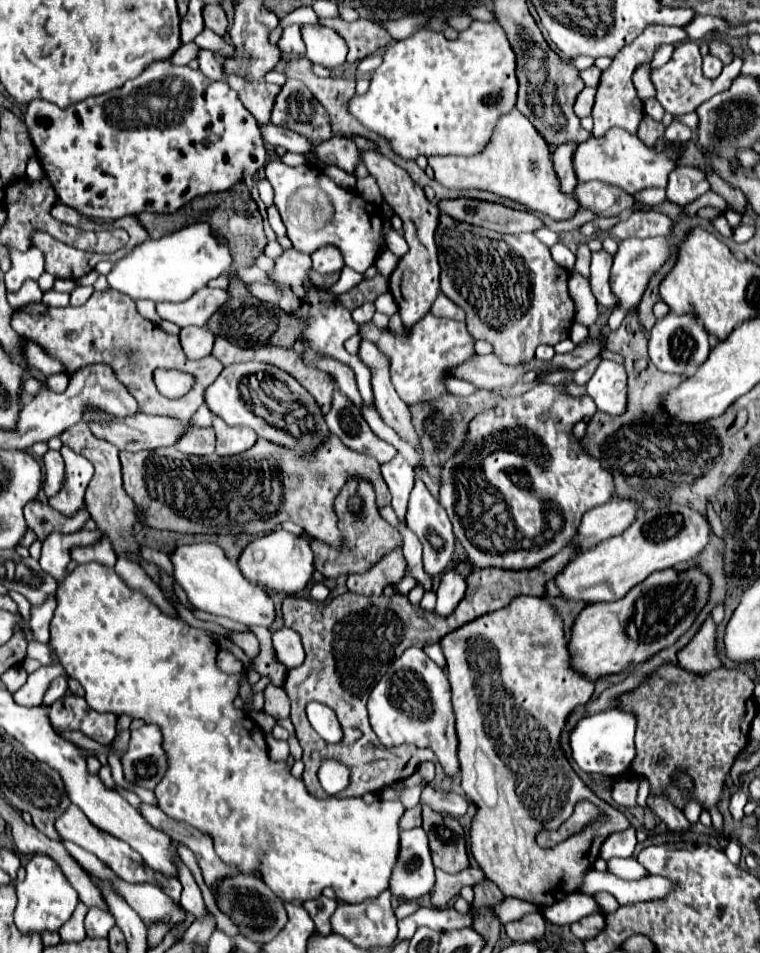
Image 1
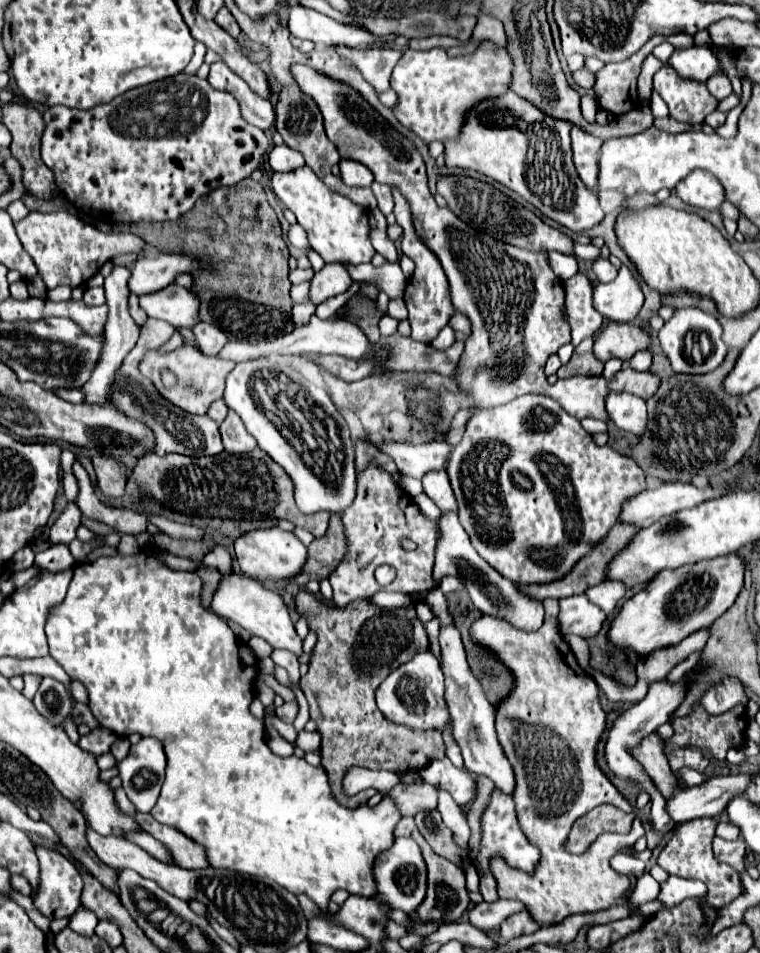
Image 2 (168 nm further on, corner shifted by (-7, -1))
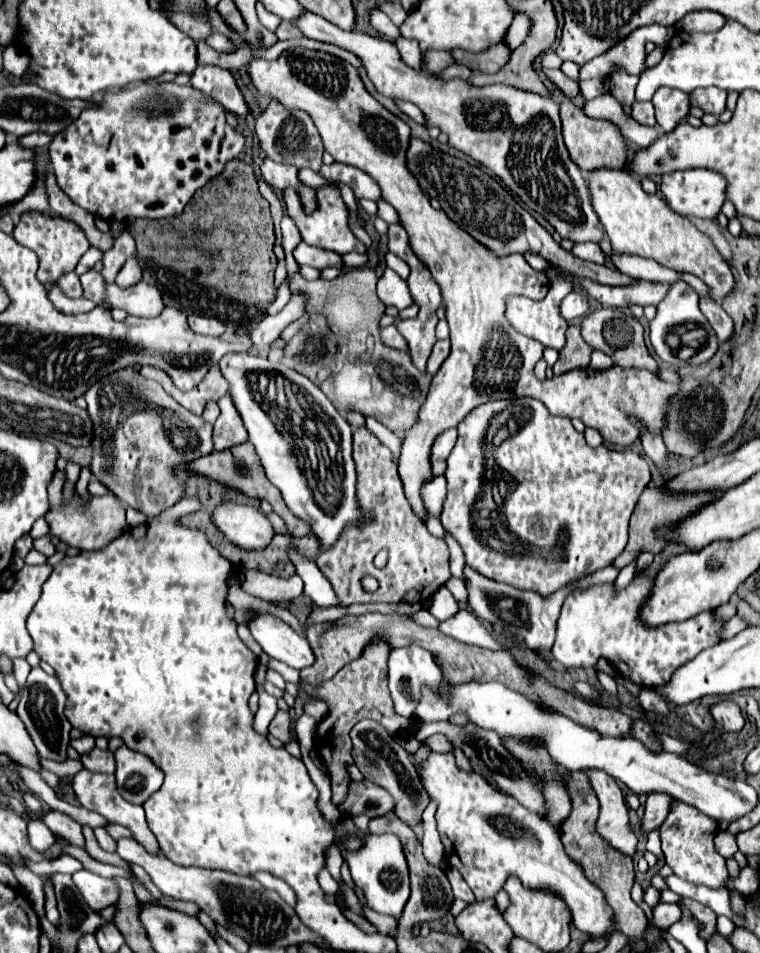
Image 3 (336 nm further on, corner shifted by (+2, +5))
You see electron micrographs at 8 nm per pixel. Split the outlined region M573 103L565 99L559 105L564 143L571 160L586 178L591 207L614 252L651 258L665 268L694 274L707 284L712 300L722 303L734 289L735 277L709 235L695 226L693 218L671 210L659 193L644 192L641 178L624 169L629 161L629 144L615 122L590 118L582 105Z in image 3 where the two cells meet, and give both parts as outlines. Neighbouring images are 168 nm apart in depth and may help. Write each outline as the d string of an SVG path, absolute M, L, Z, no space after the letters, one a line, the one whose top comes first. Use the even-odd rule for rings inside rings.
M565 99L559 105L559 115L562 123L562 135L565 146L573 163L577 164L583 176L588 179L596 168L624 169L628 164L629 144L619 126L610 120L590 118L585 114L583 106L576 106L570 99Z
M596 168L586 179L589 190L590 204L604 228L606 236L616 254L631 254L641 258L655 260L671 270L694 274L708 286L710 297L715 302L722 303L728 293L734 289L735 277L731 267L723 260L717 248L711 242L709 235L695 226L693 218L677 215L671 210L665 199L659 193L649 194L641 188L641 178L626 169Z

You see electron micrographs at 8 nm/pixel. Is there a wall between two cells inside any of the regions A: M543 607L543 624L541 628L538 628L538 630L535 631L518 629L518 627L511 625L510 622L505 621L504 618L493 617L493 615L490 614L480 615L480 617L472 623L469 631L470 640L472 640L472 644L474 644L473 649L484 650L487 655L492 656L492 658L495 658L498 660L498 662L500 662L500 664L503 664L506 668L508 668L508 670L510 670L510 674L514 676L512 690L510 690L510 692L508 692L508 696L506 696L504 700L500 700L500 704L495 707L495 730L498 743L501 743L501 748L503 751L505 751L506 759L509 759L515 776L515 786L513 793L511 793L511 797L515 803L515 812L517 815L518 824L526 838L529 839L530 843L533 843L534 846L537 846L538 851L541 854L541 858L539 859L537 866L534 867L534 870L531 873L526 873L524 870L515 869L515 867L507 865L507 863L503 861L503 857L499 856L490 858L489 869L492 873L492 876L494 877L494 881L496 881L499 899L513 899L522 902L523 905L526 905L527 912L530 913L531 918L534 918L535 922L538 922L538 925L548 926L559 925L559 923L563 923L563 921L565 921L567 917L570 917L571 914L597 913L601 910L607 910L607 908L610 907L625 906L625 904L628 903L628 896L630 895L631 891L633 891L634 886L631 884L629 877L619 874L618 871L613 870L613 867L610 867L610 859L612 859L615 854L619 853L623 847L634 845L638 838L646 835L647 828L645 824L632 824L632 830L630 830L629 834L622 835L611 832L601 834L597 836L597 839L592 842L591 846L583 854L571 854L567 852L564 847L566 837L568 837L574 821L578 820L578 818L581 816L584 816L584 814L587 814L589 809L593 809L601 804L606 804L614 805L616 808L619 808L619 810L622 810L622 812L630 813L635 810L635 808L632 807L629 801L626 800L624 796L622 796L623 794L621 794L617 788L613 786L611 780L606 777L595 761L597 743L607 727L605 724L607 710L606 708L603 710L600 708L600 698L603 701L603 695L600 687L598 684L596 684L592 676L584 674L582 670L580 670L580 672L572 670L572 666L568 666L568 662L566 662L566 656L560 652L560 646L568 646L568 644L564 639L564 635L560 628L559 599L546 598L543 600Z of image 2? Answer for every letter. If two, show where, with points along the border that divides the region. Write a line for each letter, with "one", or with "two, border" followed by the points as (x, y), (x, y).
A: one

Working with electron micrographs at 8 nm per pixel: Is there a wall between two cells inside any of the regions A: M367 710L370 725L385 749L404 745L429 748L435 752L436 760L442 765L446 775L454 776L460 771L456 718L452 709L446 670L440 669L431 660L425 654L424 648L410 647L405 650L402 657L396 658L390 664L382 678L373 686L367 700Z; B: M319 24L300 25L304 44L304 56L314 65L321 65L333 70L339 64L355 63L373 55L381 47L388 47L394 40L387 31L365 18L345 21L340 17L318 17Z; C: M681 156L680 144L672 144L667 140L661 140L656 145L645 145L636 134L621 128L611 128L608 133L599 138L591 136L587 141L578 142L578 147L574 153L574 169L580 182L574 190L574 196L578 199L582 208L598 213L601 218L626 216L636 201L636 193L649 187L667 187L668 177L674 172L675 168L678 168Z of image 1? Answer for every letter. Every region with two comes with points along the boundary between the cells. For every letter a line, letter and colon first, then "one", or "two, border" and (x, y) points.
A: one
B: two, border (319, 24), (330, 26), (344, 40), (347, 47), (346, 61)
C: two, border (580, 182), (602, 181), (618, 187), (634, 197)

